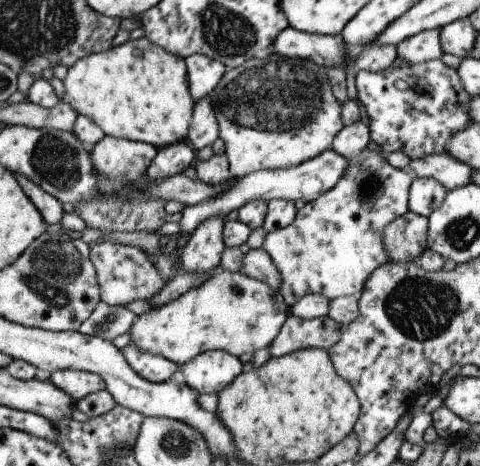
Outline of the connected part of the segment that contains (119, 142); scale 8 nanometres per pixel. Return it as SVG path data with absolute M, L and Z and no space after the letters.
M102 136L90 147L93 169L116 186L130 184L147 171L157 148L150 144Z

